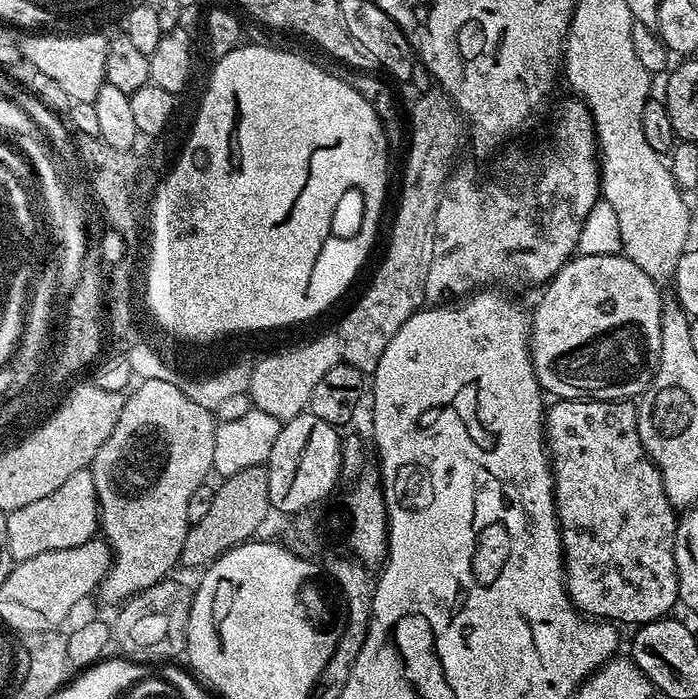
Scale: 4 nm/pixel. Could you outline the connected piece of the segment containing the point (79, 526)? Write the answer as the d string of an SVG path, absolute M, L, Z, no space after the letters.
M82 468L71 474L58 490L46 494L46 498L38 498L38 502L30 502L30 506L22 506L22 510L14 510L3 517L4 544L13 557L19 562L26 558L34 558L34 554L46 554L50 550L70 550L70 546L82 546L82 542L93 539L100 527L100 507L94 490L94 478L88 468Z

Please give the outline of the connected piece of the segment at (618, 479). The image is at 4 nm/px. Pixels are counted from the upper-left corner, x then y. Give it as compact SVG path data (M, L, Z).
M557 399L556 404L547 409L546 412L546 443L550 453L550 463L552 465L552 483L556 486L556 518L560 521L560 537L562 538L562 548L564 549L564 587L568 590L568 596L572 599L573 604L583 615L589 618L599 618L605 622L619 622L621 625L632 624L631 626L639 626L641 624L648 624L651 620L662 620L669 615L668 612L672 607L677 607L680 591L678 590L678 574L676 573L676 559L674 558L674 542L676 541L676 526L678 523L677 509L672 507L672 503L666 498L666 490L664 483L660 477L660 472L656 469L655 464L648 459L640 435L636 429L636 404L632 402L625 402L622 400L562 400Z

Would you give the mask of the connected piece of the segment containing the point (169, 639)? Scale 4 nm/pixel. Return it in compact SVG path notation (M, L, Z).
M173 578L159 580L154 586L142 590L131 600L125 600L116 621L111 621L112 640L121 648L123 655L129 660L137 662L149 662L148 660L160 660L159 662L175 661L175 656L185 651L188 639L188 619L192 609L191 587L179 584Z

